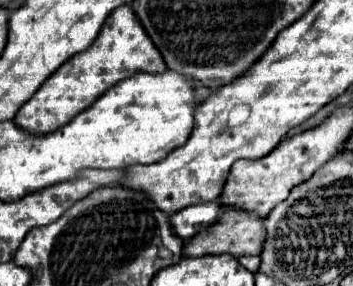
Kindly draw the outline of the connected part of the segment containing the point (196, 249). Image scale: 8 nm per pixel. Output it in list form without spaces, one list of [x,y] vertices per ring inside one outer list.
[[[226,207],[224,215],[220,215],[216,225],[212,225],[208,231],[202,231],[200,235],[196,235],[196,239],[188,239],[184,243],[184,255],[186,257],[202,257],[202,255],[230,253],[236,259],[240,259],[244,255],[260,255],[262,247],[264,247],[264,241],[266,241],[264,217],[256,215],[254,211]]]

